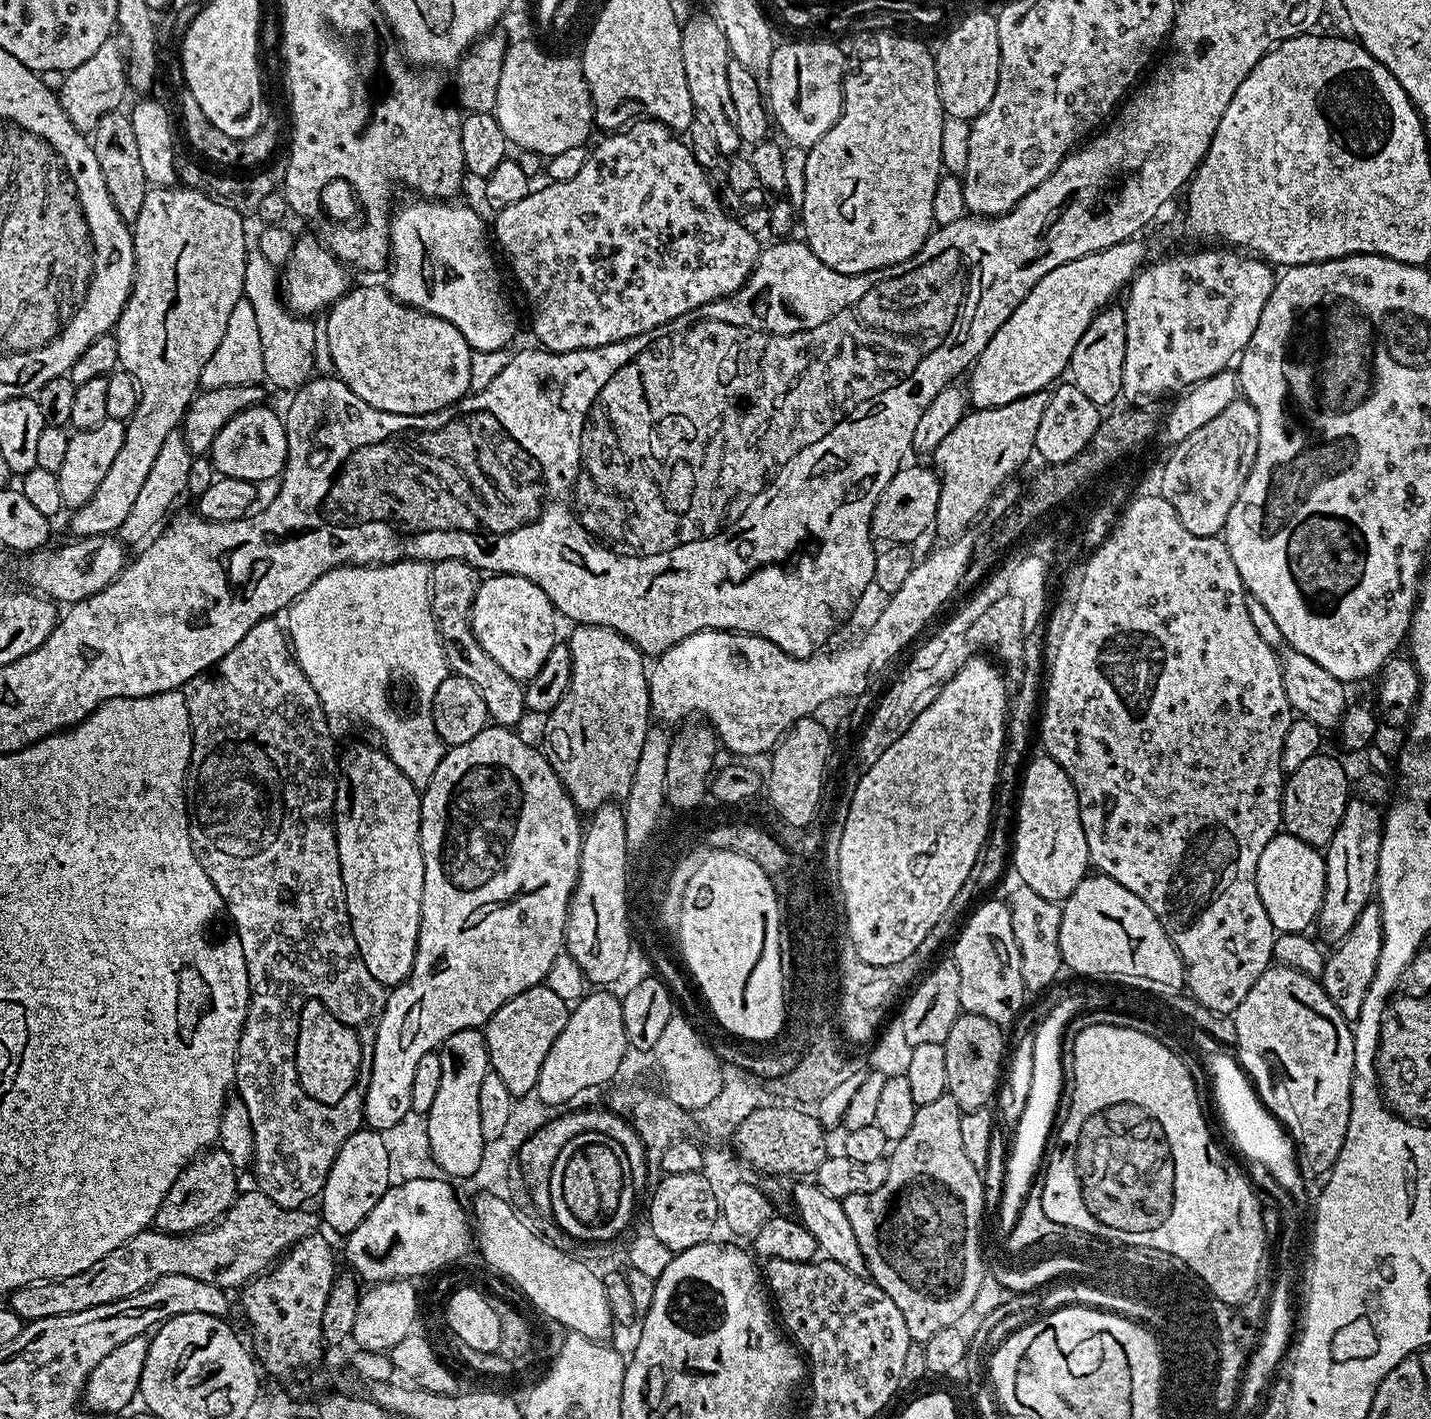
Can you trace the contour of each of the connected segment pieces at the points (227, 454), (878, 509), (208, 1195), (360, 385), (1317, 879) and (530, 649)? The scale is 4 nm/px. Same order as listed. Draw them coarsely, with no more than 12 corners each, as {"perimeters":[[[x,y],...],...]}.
{"perimeters":[[[247,408],[218,430],[220,476],[275,481],[288,443],[281,413]],[[901,466],[878,498],[872,535],[911,545],[936,522],[940,478]],[[226,1150],[201,1152],[178,1174],[155,1231],[185,1236],[236,1201]],[[355,288],[323,327],[335,375],[378,410],[473,387],[454,325]],[[1281,831],[1256,867],[1277,933],[1309,931],[1326,886],[1321,849]],[[492,574],[472,603],[486,654],[517,682],[558,642],[534,582]]]}

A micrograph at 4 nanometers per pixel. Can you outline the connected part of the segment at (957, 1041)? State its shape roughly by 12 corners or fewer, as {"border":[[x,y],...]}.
{"border":[[964,1012],[946,1034],[947,1095],[987,1108],[1000,1084],[1004,1032]]}

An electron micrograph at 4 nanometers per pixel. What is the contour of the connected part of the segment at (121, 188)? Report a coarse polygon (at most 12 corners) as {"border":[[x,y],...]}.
{"border":[[107,112],[90,143],[114,210],[134,222],[150,185],[131,115]]}

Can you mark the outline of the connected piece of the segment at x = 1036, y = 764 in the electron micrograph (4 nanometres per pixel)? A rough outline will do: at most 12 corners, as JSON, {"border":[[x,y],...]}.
{"border":[[1033,755],[1014,812],[1019,883],[1062,902],[1089,875],[1076,791]]}

